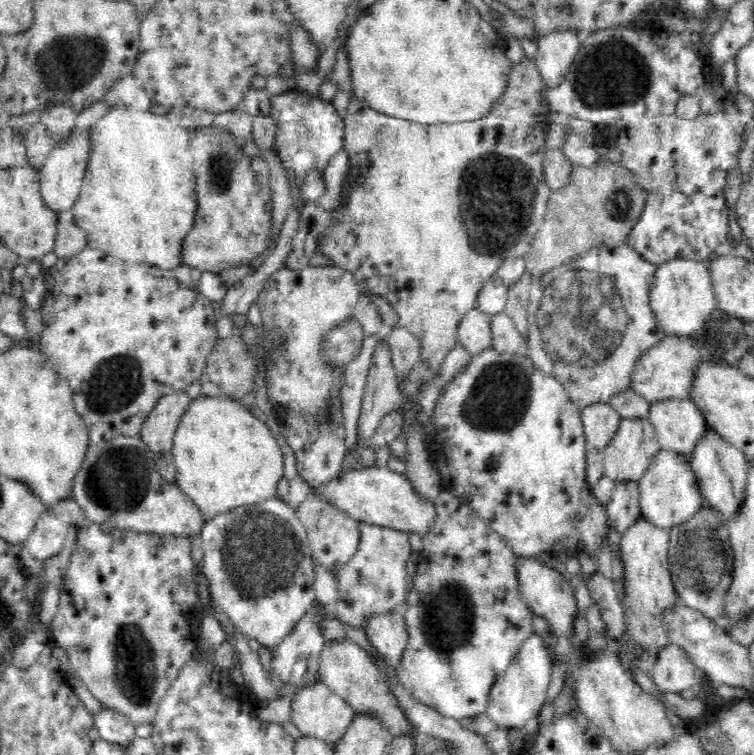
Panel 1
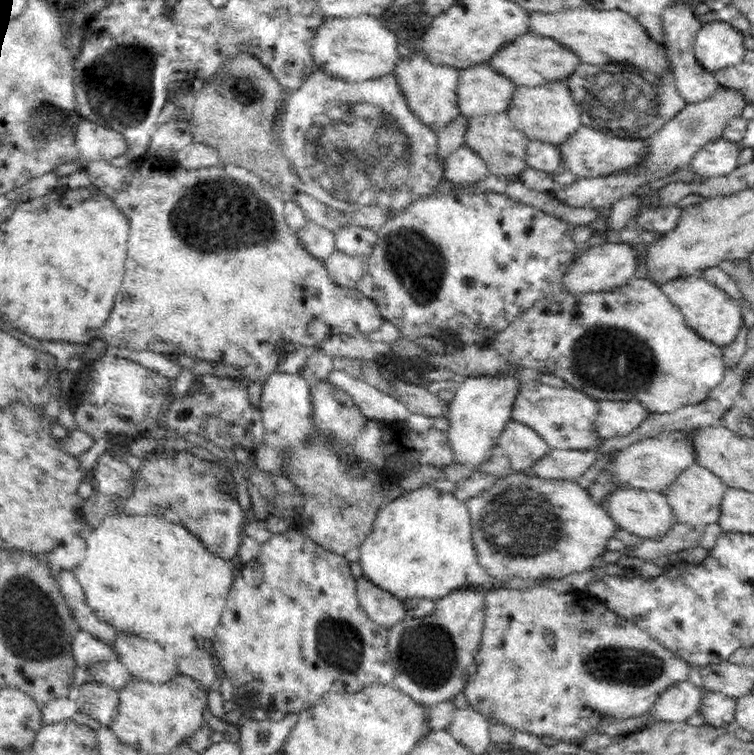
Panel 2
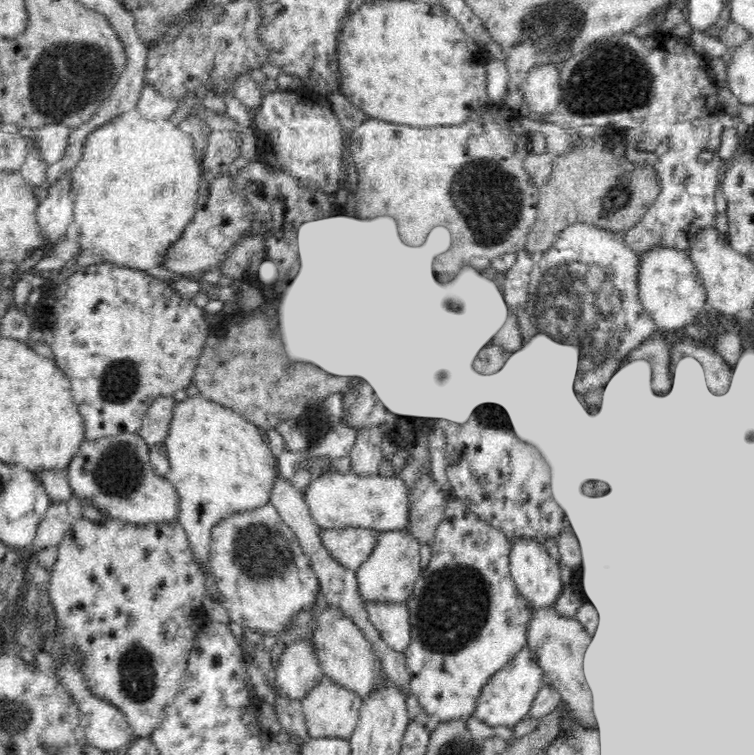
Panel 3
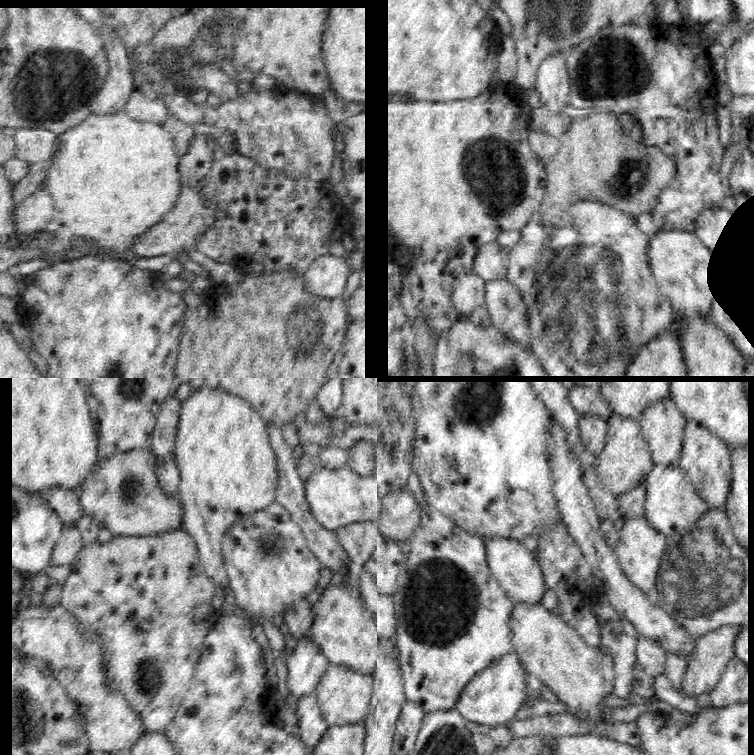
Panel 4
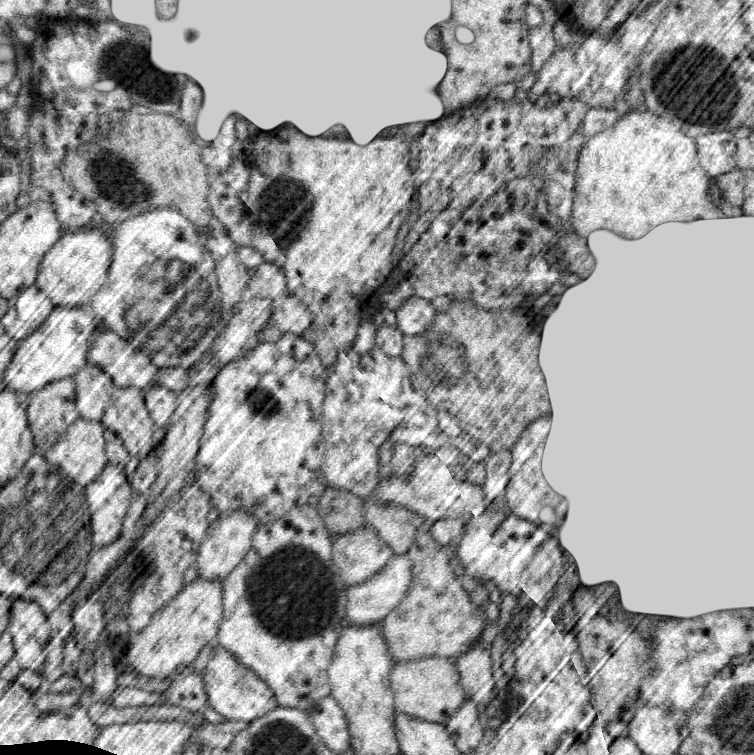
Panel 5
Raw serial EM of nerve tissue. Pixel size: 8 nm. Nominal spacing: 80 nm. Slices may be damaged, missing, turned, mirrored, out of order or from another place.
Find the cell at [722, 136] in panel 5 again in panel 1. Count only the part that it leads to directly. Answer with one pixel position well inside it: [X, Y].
[61, 120]

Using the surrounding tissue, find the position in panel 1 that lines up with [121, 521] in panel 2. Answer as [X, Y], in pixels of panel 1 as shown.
[184, 146]

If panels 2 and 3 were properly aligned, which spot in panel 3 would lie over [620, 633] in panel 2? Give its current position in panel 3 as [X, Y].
[172, 662]

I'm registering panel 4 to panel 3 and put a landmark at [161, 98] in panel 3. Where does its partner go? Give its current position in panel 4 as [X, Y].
[146, 101]

